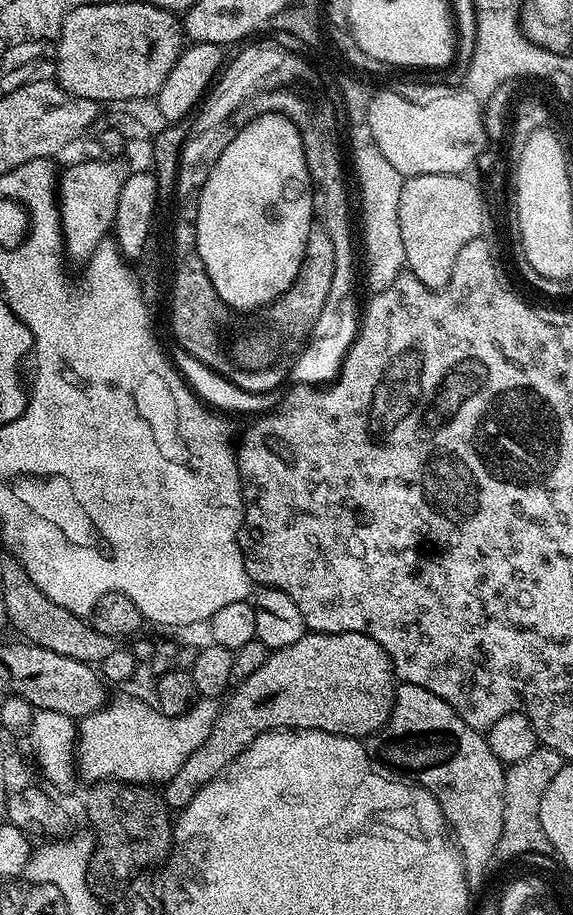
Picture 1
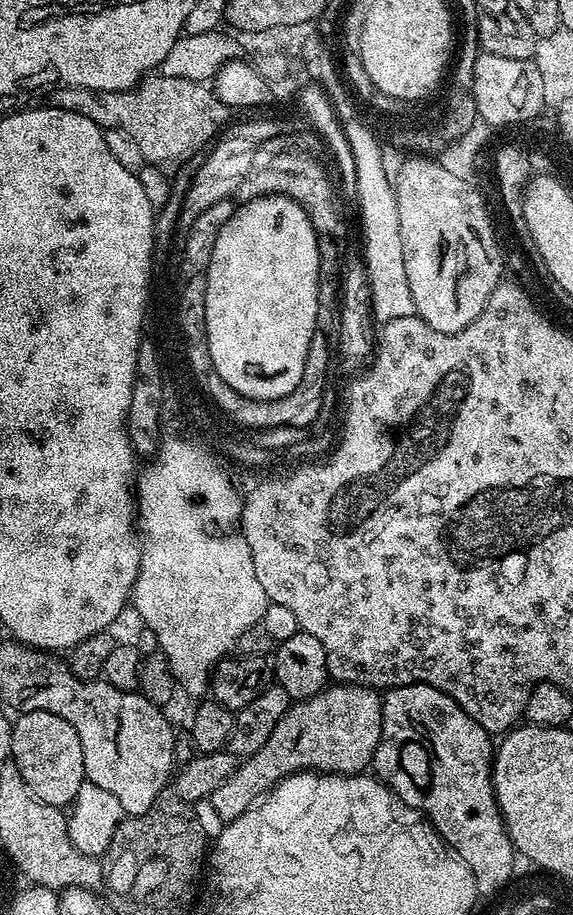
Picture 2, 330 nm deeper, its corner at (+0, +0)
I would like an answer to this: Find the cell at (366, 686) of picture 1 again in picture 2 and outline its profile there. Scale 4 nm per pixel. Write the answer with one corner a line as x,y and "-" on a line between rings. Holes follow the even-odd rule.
336,682
310,698
295,701
278,726
274,726
266,746
262,746
258,754
241,759
236,773
214,790
210,797
213,814
220,822
246,814
281,780
296,772
335,772
338,776
363,773
371,765
372,755
380,741
383,709
381,693
361,684

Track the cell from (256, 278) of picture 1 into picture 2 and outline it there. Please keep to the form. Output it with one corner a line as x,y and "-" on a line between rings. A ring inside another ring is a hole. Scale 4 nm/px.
269,195
256,197
253,200
245,199
235,209
233,216
222,226
217,240
214,242
213,256
210,258
206,271
208,281
206,282
205,302
205,334
207,336
208,354
211,360
210,368
238,394
242,394
251,400
280,400
298,386
302,379
303,366
306,364
306,354
310,347
310,340
317,332
315,314
318,313
318,294
322,291
319,282
319,239
314,225
311,224
306,210
298,201
288,196

